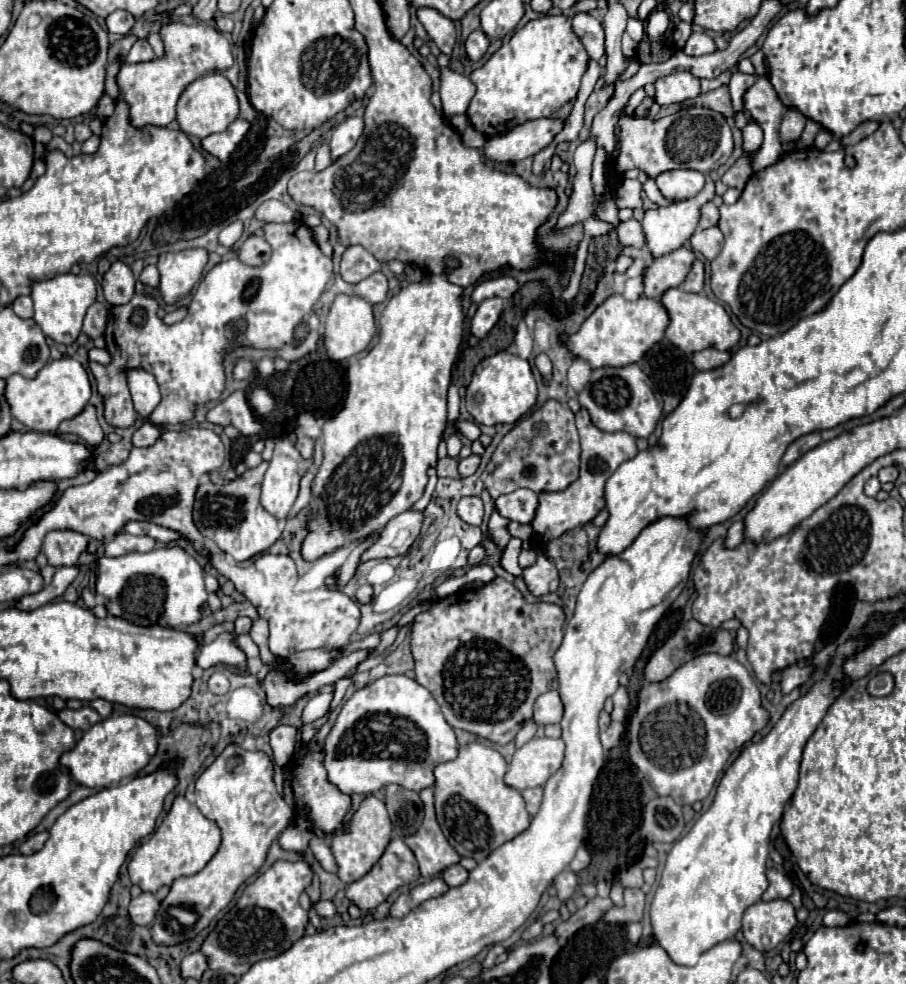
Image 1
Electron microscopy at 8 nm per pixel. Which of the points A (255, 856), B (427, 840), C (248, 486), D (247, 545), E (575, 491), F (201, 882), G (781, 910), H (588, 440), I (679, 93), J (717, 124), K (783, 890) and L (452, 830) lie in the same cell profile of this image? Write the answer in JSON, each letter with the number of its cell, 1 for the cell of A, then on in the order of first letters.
{"A":1,"B":2,"C":3,"D":3,"E":4,"F":1,"G":5,"H":4,"I":6,"J":7,"K":8,"L":9}

